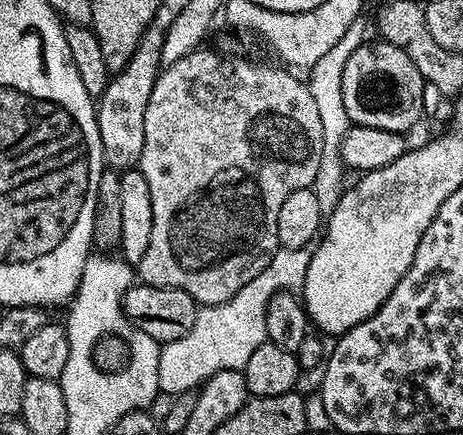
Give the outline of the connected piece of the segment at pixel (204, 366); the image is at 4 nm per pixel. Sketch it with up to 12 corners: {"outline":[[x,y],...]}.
{"outline":[[311,247],[280,249],[193,329],[160,346],[160,392],[242,371],[267,342],[265,309],[302,288]]}

